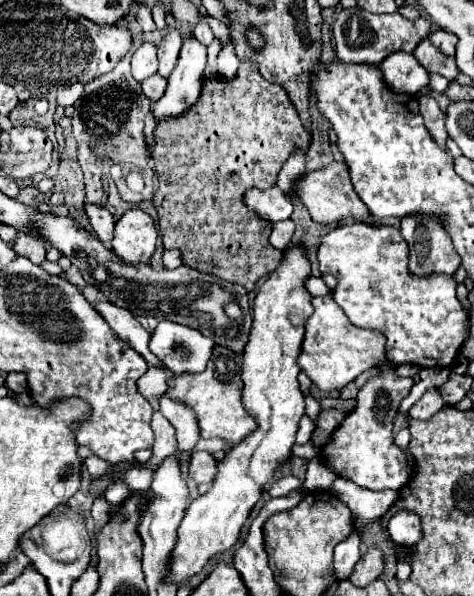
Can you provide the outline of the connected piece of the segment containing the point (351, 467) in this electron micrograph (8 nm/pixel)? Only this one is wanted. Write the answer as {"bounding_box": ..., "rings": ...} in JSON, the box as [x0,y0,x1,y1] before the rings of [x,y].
{"bounding_box":[321,360,413,490],"rings":[[[387,360],[373,366],[379,374],[371,376],[357,394],[357,408],[345,416],[341,426],[335,430],[321,456],[337,474],[353,480],[355,484],[369,490],[399,490],[407,482],[407,458],[393,442],[393,418],[401,400],[409,394],[413,378],[401,378],[395,366]]]}

